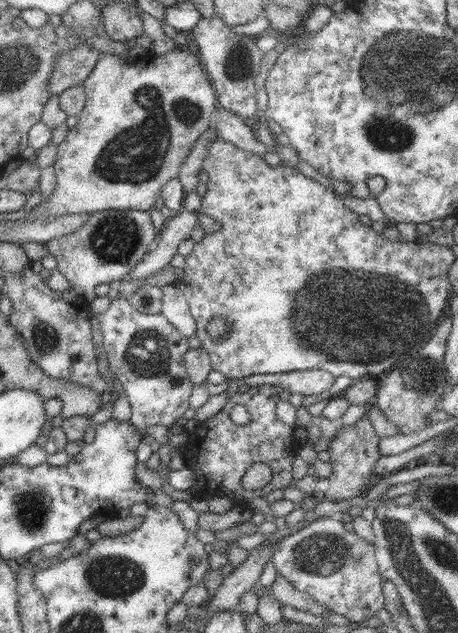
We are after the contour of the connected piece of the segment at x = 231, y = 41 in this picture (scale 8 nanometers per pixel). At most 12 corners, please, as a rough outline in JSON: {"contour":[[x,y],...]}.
{"contour":[[217,16],[191,33],[218,107],[259,113],[257,38]]}

